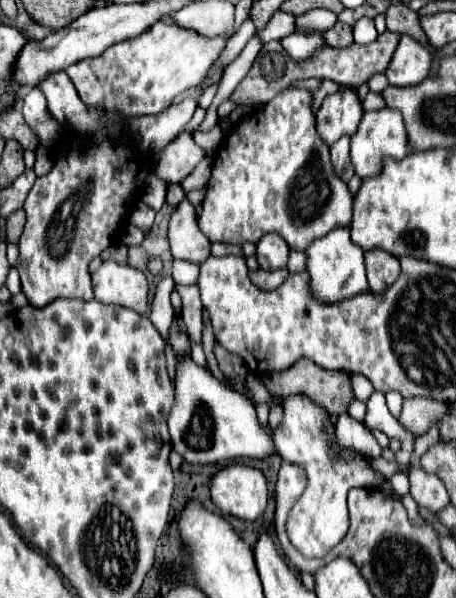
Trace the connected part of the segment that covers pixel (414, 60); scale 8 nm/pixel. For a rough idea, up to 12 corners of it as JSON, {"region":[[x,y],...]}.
{"region":[[402,36],[386,70],[392,86],[426,80],[432,52]]}

